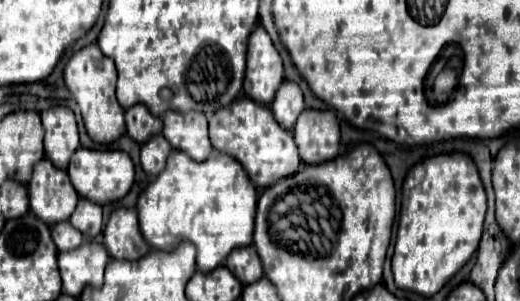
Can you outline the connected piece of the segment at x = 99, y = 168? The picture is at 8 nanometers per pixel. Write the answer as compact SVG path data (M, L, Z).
M79 148L69 162L67 174L71 178L71 184L75 184L75 190L79 192L81 198L87 198L95 204L109 204L115 200L121 200L133 186L133 162L129 158L129 154L119 152L119 150L87 150L87 148Z

